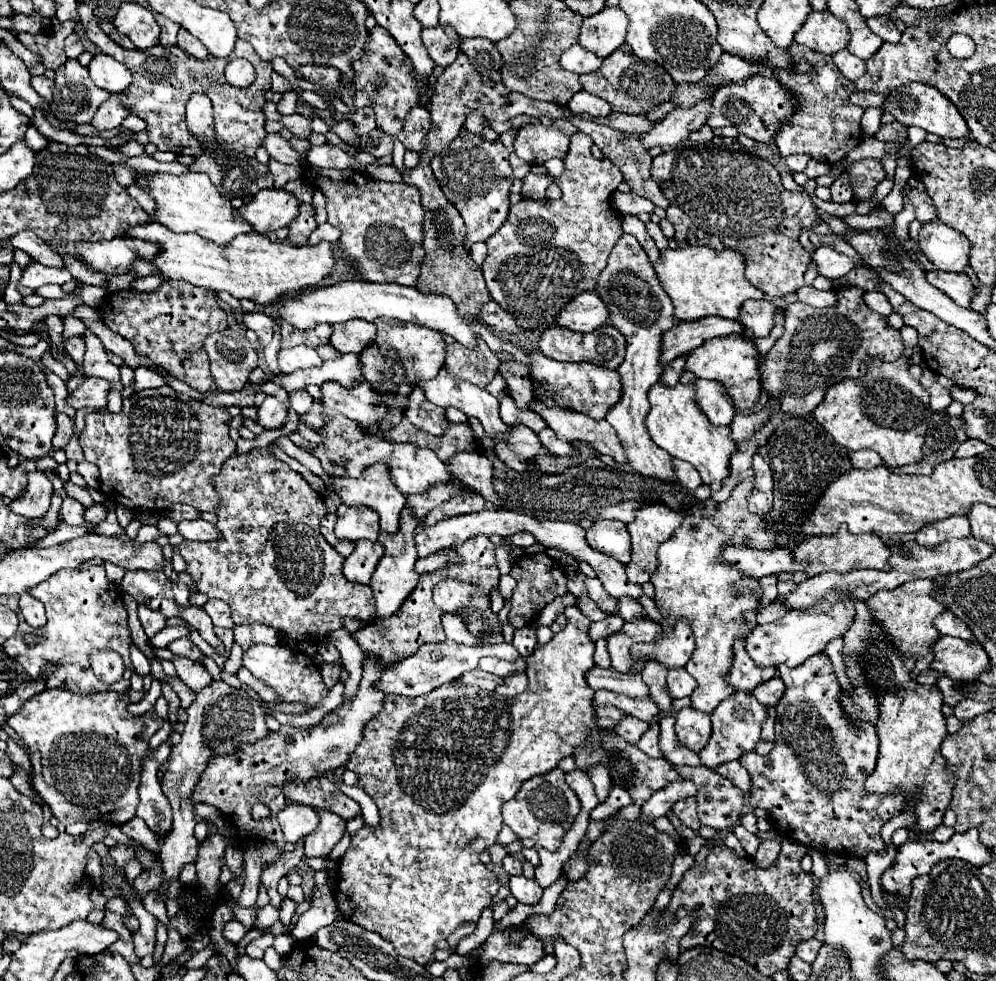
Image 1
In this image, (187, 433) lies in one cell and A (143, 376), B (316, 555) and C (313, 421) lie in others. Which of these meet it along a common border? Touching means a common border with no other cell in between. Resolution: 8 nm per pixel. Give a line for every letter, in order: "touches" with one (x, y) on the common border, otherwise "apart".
A: touches (151, 387)
B: touches (212, 483)
C: apart

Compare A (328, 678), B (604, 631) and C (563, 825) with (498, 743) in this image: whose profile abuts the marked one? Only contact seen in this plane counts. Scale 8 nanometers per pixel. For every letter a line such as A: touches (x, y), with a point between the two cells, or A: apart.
A: apart
B: touches (588, 633)
C: touches (520, 788)

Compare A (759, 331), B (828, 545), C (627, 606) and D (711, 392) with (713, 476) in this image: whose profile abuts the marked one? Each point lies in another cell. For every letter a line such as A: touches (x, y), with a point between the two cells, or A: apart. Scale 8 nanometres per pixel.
A: apart
B: apart
C: apart
D: touches (702, 413)

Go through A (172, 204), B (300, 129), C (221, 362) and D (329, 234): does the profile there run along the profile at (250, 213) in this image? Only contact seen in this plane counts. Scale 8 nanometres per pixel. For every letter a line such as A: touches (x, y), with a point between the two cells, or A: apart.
A: touches (243, 220)
B: apart
C: apart
D: apart

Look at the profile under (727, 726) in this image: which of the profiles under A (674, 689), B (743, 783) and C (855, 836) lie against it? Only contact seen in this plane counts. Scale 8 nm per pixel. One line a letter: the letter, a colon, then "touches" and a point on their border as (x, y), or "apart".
A: apart
B: touches (726, 762)
C: touches (746, 752)

